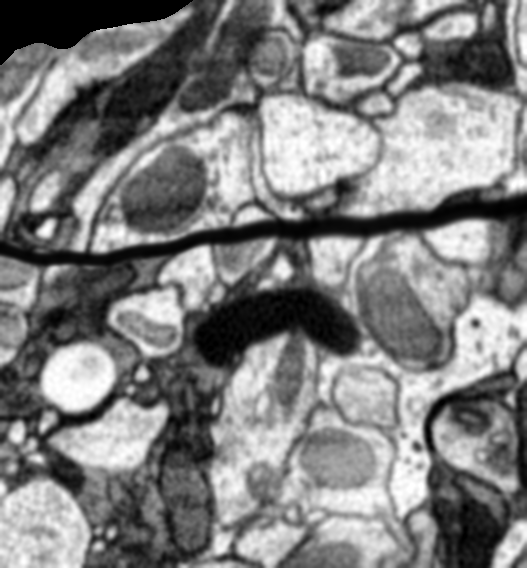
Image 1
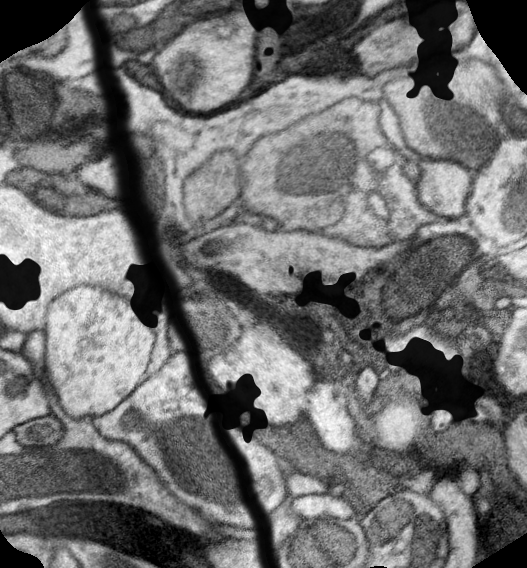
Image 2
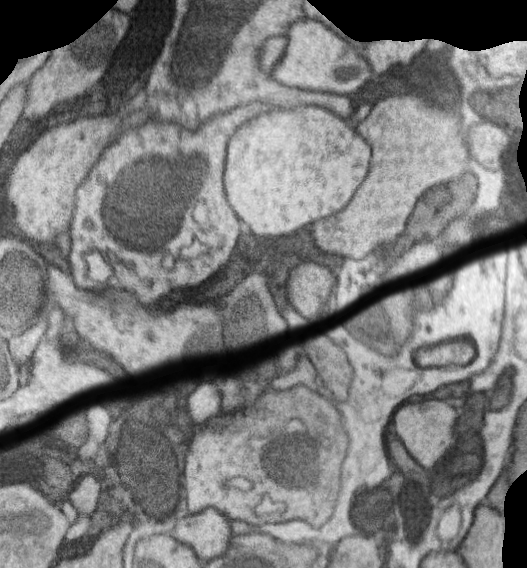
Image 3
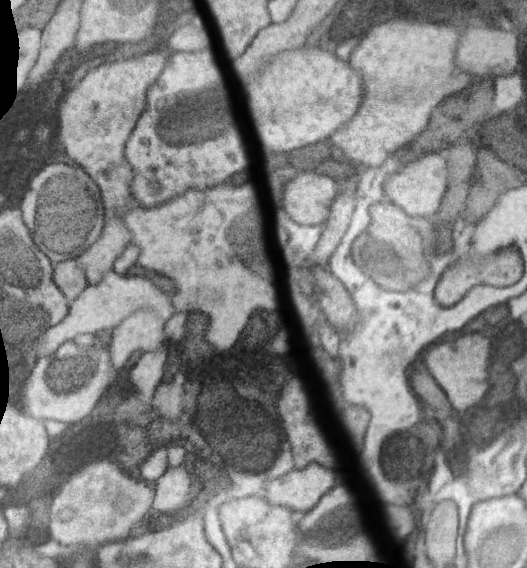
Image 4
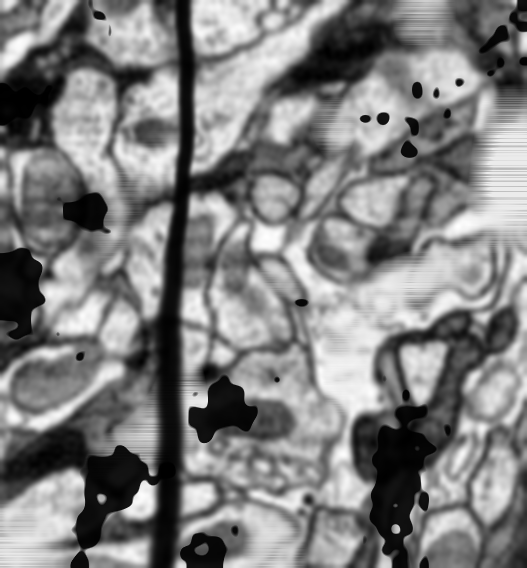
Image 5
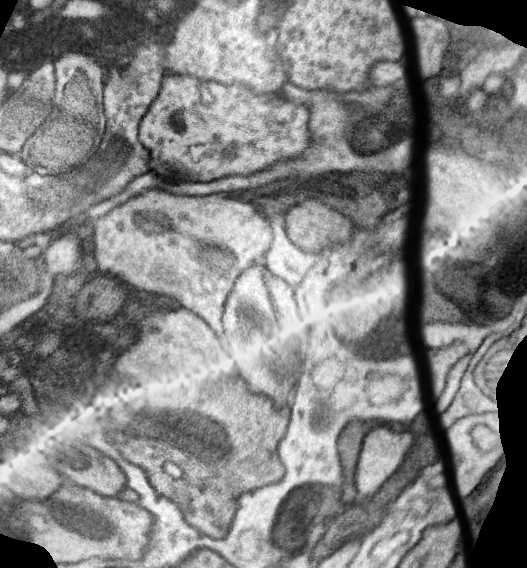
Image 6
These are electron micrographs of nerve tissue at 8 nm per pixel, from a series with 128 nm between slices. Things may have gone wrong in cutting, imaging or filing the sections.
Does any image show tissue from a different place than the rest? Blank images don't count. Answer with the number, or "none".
none

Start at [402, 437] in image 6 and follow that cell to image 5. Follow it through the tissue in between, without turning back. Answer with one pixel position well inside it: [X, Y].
[422, 364]

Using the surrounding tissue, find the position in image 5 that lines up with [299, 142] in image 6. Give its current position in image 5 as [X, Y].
[215, 114]

